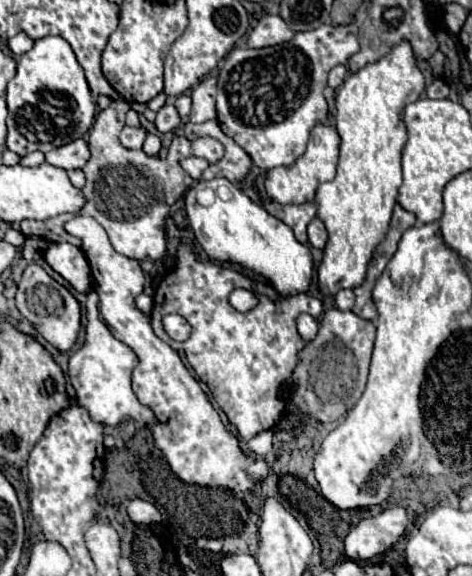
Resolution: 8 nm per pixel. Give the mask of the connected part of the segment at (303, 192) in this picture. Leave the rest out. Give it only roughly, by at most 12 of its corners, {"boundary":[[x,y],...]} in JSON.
{"boundary":[[311,131],[307,151],[289,167],[269,169],[271,201],[315,201],[335,177],[339,133]]}

